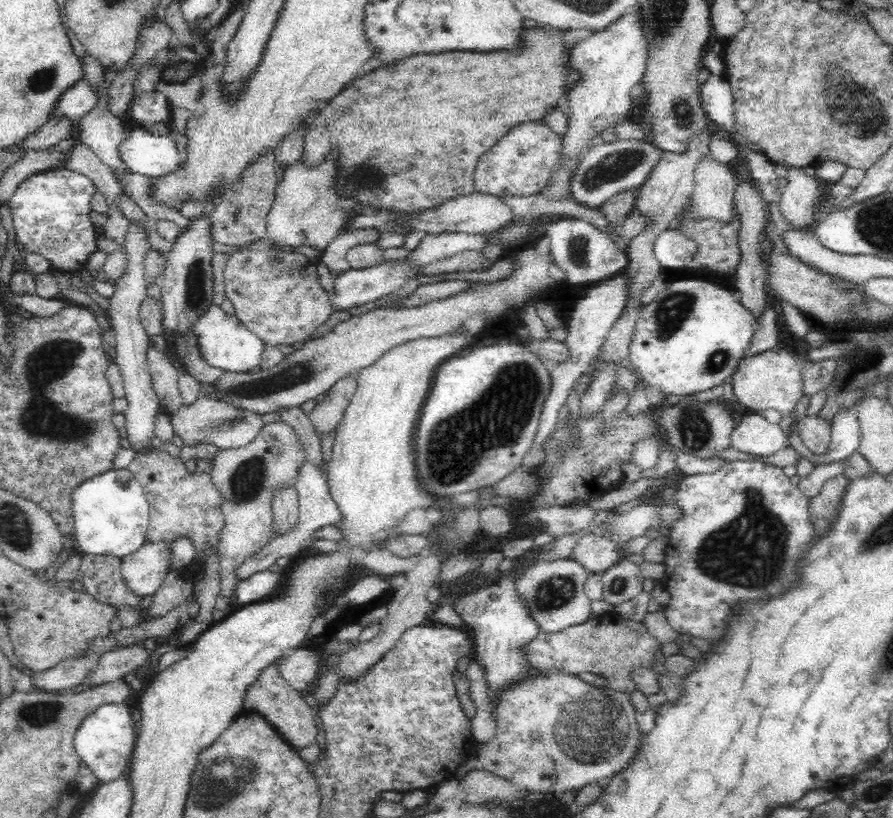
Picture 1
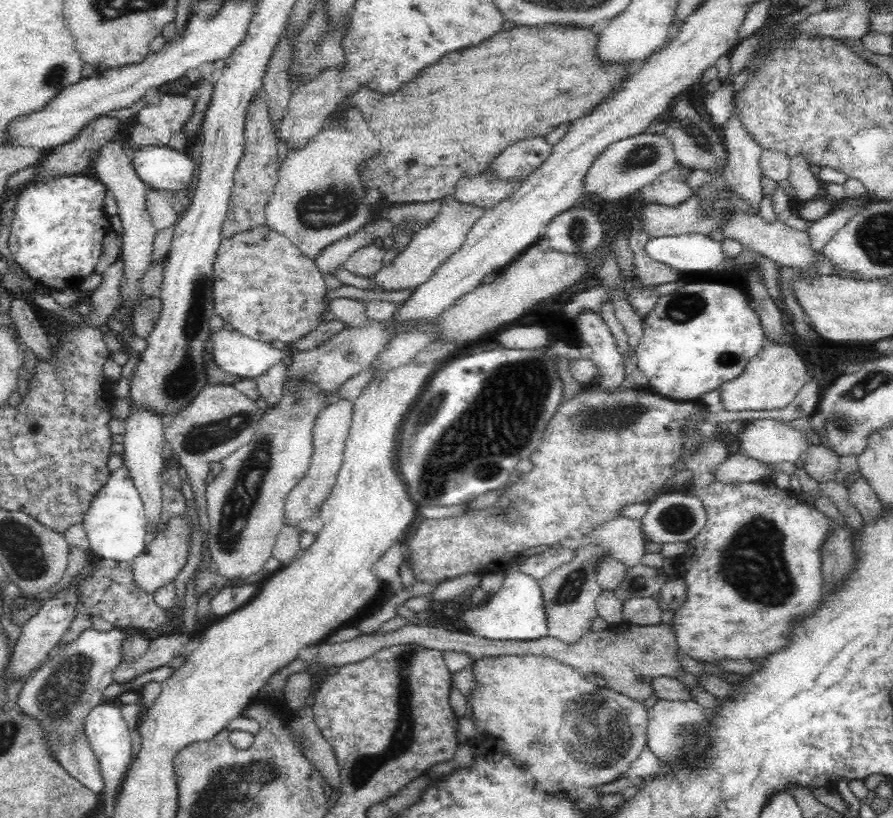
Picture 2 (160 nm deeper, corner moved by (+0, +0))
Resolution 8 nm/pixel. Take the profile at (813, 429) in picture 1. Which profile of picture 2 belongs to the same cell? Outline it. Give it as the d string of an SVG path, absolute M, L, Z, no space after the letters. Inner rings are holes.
M810 444L804 452L803 468L812 480L818 484L822 482L836 481L836 473L839 469L839 455L832 449L822 445Z

